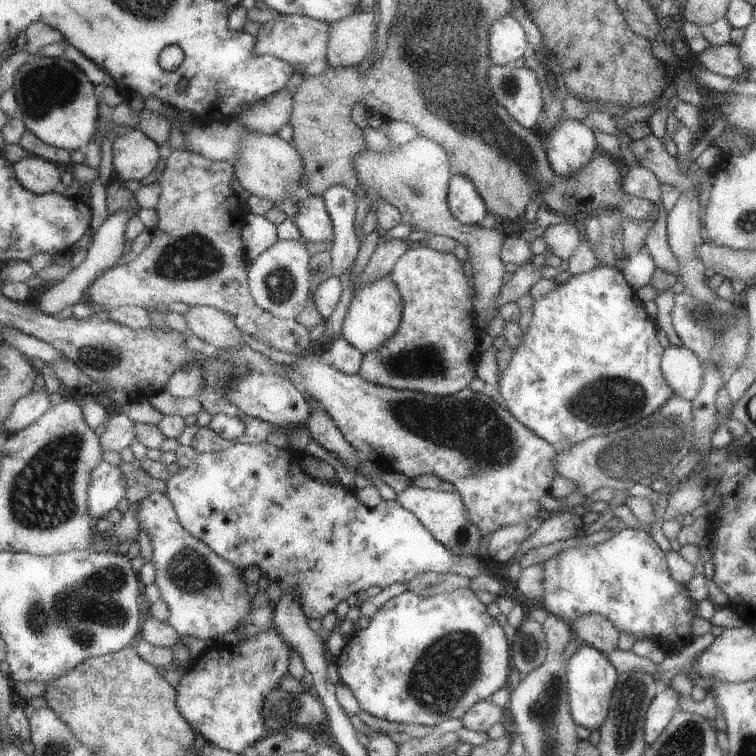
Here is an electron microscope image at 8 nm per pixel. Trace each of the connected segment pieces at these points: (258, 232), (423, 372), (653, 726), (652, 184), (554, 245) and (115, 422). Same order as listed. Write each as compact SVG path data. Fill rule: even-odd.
M248 212L243 237L247 244L248 258L253 261L279 239L279 226L270 222L265 215Z
M418 244L412 247L393 268L391 272L396 284L403 292L406 306L403 314L403 324L398 334L394 335L379 351L365 353L359 374L368 381L400 390L411 390L436 396L450 396L468 387L470 380L476 376L479 360L477 344L474 342L476 328L472 326L472 288L462 270L462 264L454 254ZM466 320L470 340L458 338L458 322Z
M668 687L660 694L657 694L654 700L648 705L643 728L647 748L660 736L664 728L666 728L674 713L678 710L678 702L679 698L677 694Z
M642 165L627 166L622 179L623 189L628 194L656 204L661 197L660 183L658 177Z
M567 218L565 222L558 222L558 224L545 228L541 237L546 242L548 250L566 262L567 258L577 249L583 235L583 226Z
M120 412L109 420L101 439L105 452L120 453L132 446L132 442L137 439L137 422L126 413Z

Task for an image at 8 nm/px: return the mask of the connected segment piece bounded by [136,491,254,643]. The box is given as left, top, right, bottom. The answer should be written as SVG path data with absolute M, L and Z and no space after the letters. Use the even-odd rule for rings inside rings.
M154 491L146 495L139 503L137 510L141 520L141 532L149 535L153 549L152 564L157 569L156 582L160 585L162 599L171 606L170 624L182 636L192 636L218 643L218 637L226 632L237 632L241 622L250 614L253 600L248 596L248 584L245 582L244 571L236 563L226 560L209 544L194 536L179 519L174 502L167 492Z

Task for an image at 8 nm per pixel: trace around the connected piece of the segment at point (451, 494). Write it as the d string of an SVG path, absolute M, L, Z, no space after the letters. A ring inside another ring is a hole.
M410 485L403 493L399 493L398 500L404 508L415 512L424 526L431 530L442 544L448 545L452 552L476 555L479 554L482 530L478 528L478 525L472 524L470 517L466 516L460 497L456 491L440 491Z

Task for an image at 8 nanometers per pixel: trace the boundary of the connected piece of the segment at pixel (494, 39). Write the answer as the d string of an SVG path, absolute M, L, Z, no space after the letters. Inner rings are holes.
M510 15L500 18L490 30L491 64L513 64L522 61L531 51L524 28Z

